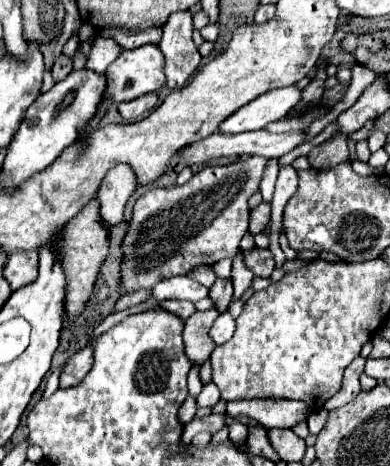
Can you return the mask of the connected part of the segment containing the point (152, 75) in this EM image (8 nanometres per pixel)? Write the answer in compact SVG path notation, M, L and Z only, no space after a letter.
M144 44L132 50L124 50L108 68L106 68L106 98L112 102L136 100L142 94L158 92L164 84L164 56L156 44Z

